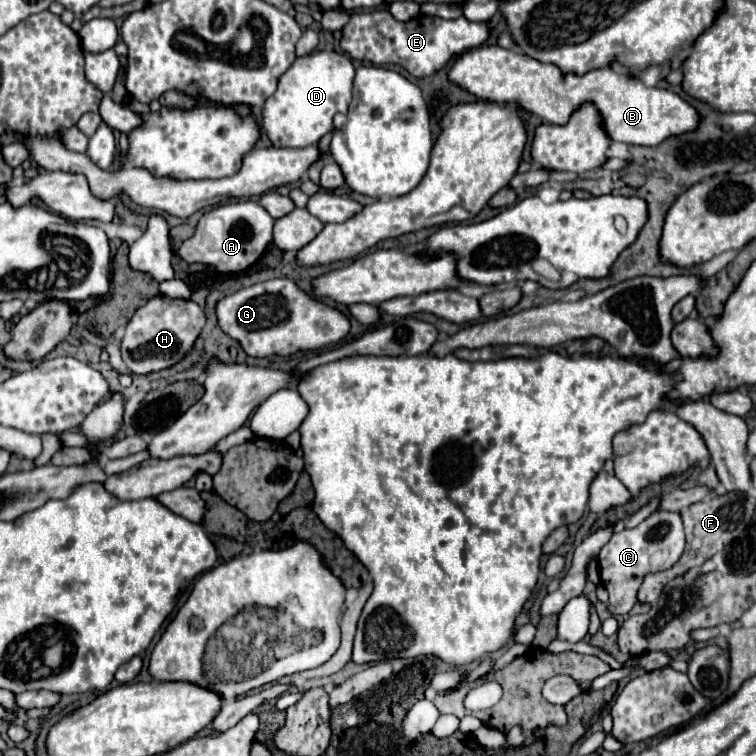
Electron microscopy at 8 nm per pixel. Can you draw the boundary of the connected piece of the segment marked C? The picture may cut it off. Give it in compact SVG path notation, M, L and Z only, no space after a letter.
M656 512L632 530L622 530L610 538L610 542L598 554L598 570L602 586L608 590L608 610L612 616L628 614L638 602L636 594L648 574L672 568L684 552L684 530L680 514Z

